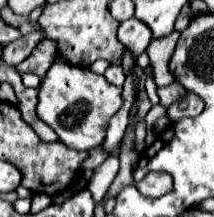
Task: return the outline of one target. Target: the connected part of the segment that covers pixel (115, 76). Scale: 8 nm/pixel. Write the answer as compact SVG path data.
M110 64L108 70L104 72L104 78L110 82L110 84L116 84L116 86L122 86L124 84L124 70L120 64Z

